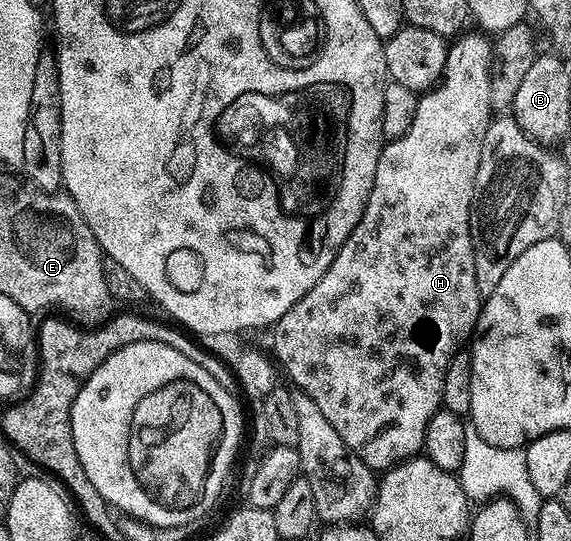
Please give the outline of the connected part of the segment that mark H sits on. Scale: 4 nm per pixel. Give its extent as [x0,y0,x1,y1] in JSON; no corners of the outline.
[272,32,494,471]

